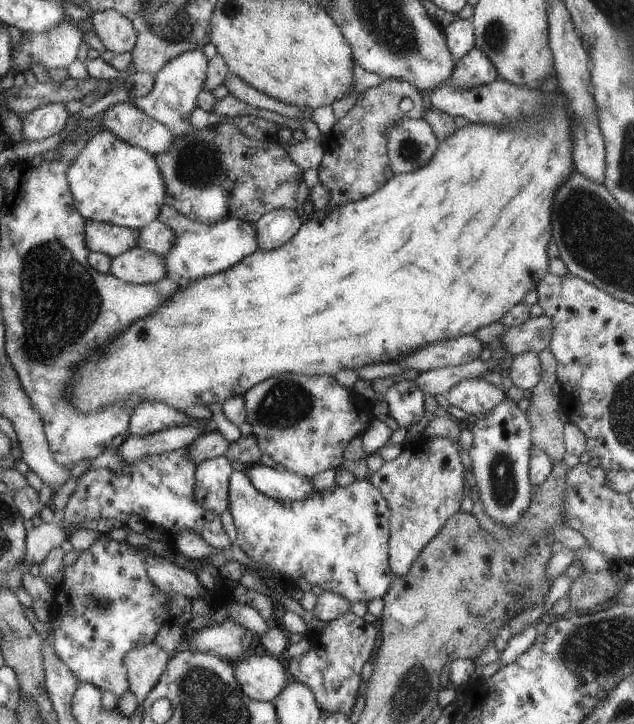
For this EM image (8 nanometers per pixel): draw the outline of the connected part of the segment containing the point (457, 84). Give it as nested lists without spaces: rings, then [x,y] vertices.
[[[474,47],[468,54],[456,61],[452,69],[452,88],[476,88],[496,80],[496,66]]]

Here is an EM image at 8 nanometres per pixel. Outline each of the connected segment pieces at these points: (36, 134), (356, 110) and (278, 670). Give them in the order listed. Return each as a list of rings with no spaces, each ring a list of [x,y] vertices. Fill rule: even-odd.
[[[50,103],[35,108],[23,120],[22,136],[24,141],[46,140],[54,134],[64,133],[70,120],[64,103]]]
[[[385,78],[377,86],[372,86],[359,95],[352,109],[338,119],[329,132],[328,148],[334,154],[324,154],[316,168],[320,184],[324,184],[330,192],[330,204],[324,211],[332,212],[333,208],[341,204],[366,198],[380,190],[394,176],[388,158],[388,128],[400,124],[400,120],[404,118],[423,118],[427,104],[427,98],[412,84],[398,78]],[[404,98],[412,102],[412,108],[406,112],[400,110],[400,102]]]
[[[268,654],[241,658],[234,663],[234,674],[244,694],[257,701],[274,701],[290,680],[277,657]]]

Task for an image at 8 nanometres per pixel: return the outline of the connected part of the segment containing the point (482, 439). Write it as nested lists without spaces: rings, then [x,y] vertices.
[[[504,399],[490,412],[471,419],[466,425],[473,431],[473,444],[469,451],[472,459],[476,495],[482,500],[486,518],[504,526],[514,526],[528,510],[534,486],[529,477],[532,454],[532,428],[527,411],[518,408],[515,401]]]

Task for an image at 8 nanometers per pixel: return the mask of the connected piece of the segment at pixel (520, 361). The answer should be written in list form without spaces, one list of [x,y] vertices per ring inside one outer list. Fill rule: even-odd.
[[[524,352],[513,357],[508,376],[514,386],[527,390],[533,389],[540,382],[541,362],[536,352]]]

